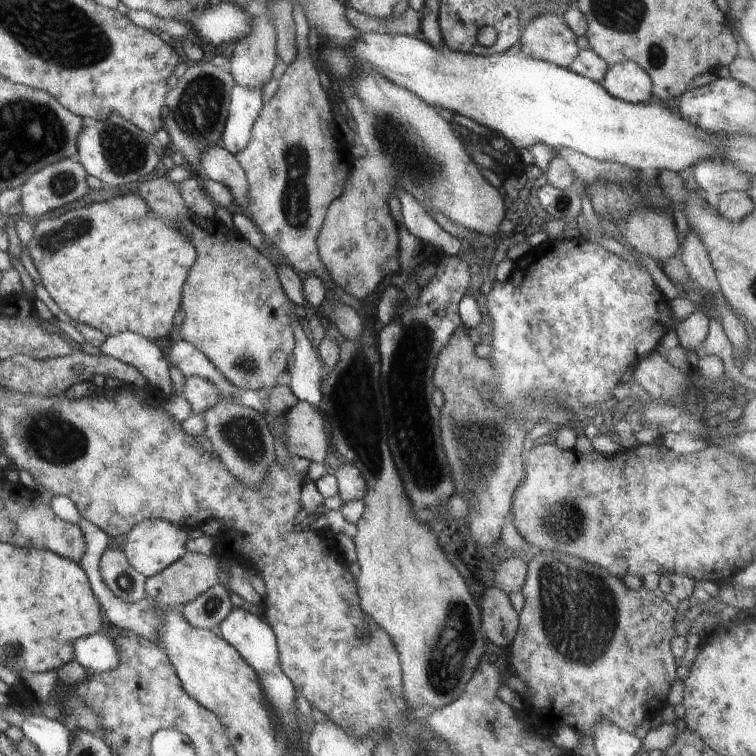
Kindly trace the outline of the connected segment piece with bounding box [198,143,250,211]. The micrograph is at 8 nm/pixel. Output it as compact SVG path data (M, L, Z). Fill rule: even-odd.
M220 143L206 148L200 154L199 171L203 178L222 182L233 196L233 207L246 211L248 209L249 182L241 164Z

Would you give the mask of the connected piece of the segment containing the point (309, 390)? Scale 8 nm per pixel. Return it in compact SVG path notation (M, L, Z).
M290 316L292 320L292 334L294 334L293 364L289 368L290 390L298 400L306 400L310 406L318 409L322 402L320 382L323 379L323 363L318 352L312 347L307 334L300 326L297 317Z

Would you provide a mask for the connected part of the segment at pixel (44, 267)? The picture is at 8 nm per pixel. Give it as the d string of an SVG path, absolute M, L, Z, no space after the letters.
M136 193L114 196L110 199L104 199L91 203L89 206L76 208L56 217L41 219L33 228L33 236L27 244L32 262L41 276L41 282L48 291L48 294L56 302L57 306L66 313L72 322L86 324L86 326L94 326L96 330L100 330L106 336L114 336L120 334L124 330L139 334L148 340L157 340L170 333L174 327L174 316L180 310L182 304L182 286L186 282L188 270L192 268L194 260L196 260L196 250L190 244L190 240L184 236L184 232L180 232L178 228L172 228L172 224L164 222L162 218L158 218L148 204Z

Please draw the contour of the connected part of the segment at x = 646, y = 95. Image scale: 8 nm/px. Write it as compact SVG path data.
M632 61L609 66L602 86L614 98L636 104L646 104L653 94L651 78Z

